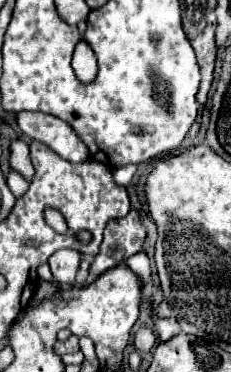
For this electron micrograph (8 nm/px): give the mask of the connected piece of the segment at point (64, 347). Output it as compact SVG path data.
M70 336L68 340L56 340L56 344L54 344L54 352L60 356L60 354L74 354L74 352L78 352L80 348L78 348L78 336Z

